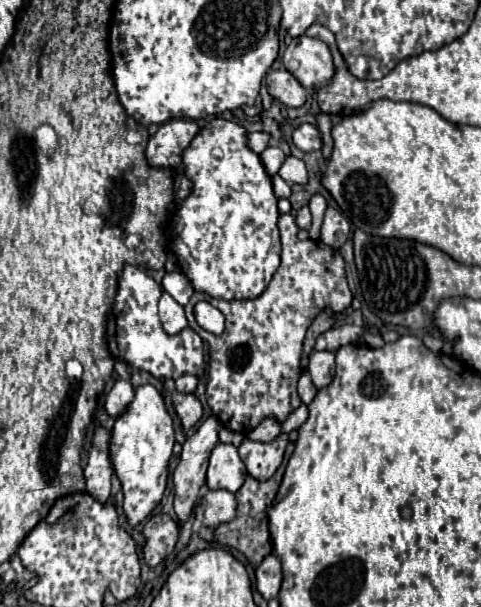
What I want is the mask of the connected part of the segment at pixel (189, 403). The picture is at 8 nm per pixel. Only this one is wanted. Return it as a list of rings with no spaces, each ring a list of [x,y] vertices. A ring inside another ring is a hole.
[[[174,391],[172,401],[174,401],[174,409],[176,409],[178,417],[182,419],[182,425],[184,425],[186,431],[200,421],[200,417],[202,417],[202,405],[200,405],[200,401],[196,399],[194,393]]]

